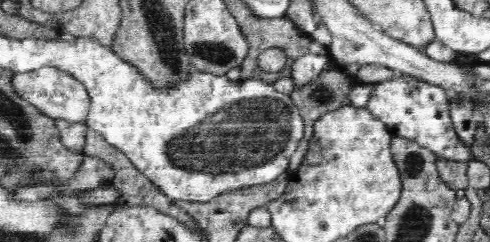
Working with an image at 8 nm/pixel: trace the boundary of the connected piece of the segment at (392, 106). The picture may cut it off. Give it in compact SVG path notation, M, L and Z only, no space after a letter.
M395 74L391 79L375 84L375 91L370 95L366 109L388 126L392 136L400 136L426 147L438 158L468 163L473 155L453 128L449 95L449 91L441 86L423 84L410 75Z

